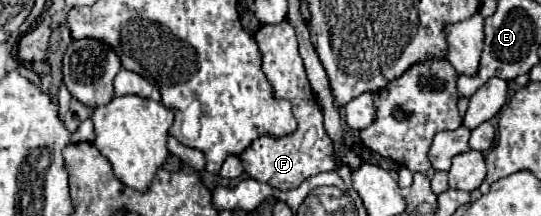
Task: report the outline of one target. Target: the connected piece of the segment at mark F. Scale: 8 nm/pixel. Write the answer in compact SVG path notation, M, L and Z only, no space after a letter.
M281 21L277 25L261 25L261 29L255 33L259 51L263 55L263 73L267 75L269 83L273 85L275 97L289 99L293 105L293 115L297 117L297 131L283 137L283 139L273 139L263 135L261 139L253 141L249 149L241 153L241 163L245 171L253 177L259 179L261 183L269 183L281 191L289 191L299 187L303 179L323 173L323 171L337 171L337 161L335 161L335 151L333 151L333 141L323 129L323 113L315 101L315 95L311 91L311 85L305 75L303 59L299 55L299 43L295 37L295 29L287 23Z

